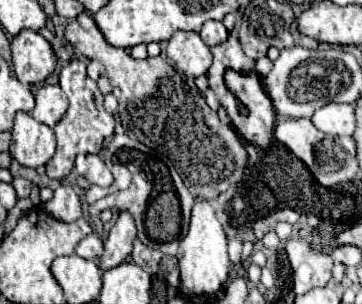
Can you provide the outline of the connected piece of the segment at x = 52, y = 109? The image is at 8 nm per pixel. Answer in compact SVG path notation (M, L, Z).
M43 86L35 94L35 108L31 116L53 128L67 112L67 106L67 96L59 86Z

